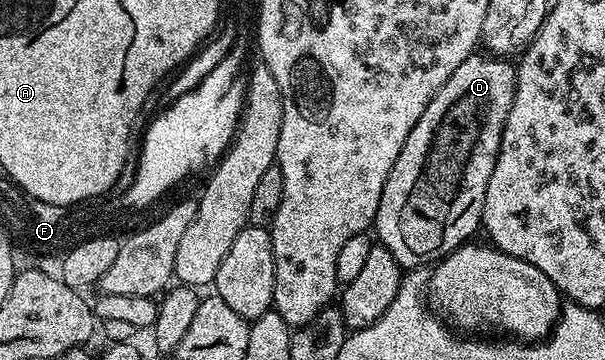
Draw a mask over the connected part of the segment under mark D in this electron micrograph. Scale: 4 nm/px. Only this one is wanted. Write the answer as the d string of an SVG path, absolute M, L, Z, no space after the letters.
M474 53L450 73L450 81L438 89L422 117L418 117L418 125L410 129L410 137L406 137L406 145L402 145L402 153L398 153L394 169L390 169L390 177L386 177L374 224L379 246L390 249L402 269L424 269L427 263L435 265L469 242L475 231L481 230L486 185L490 185L490 173L494 173L494 161L515 92L516 68L507 58Z

